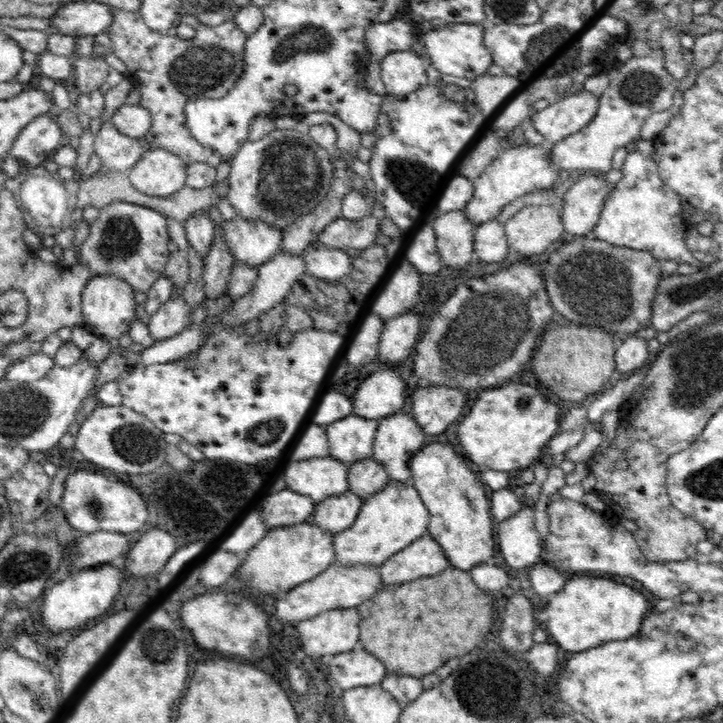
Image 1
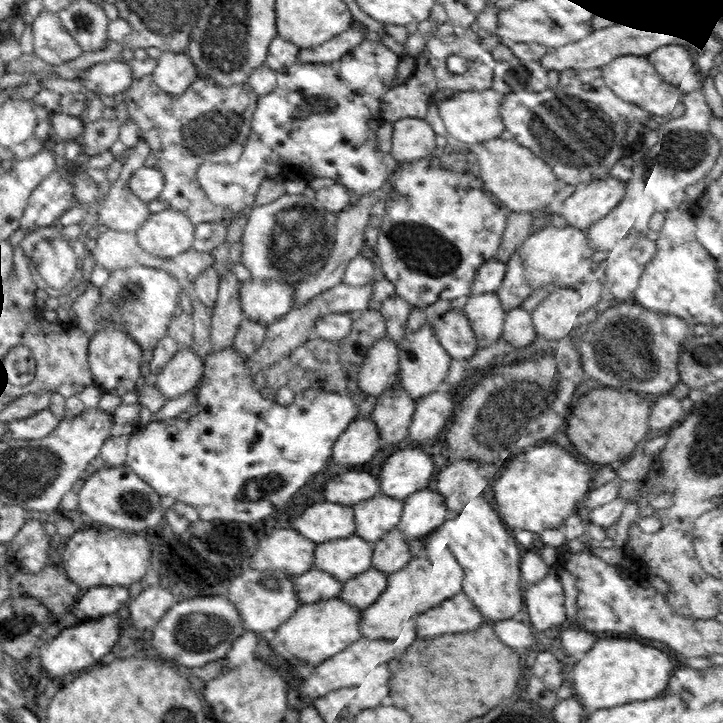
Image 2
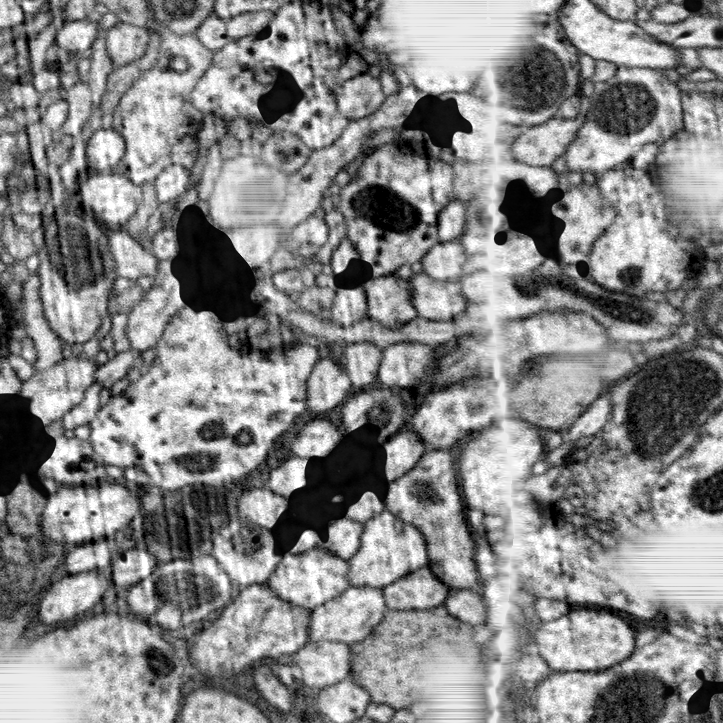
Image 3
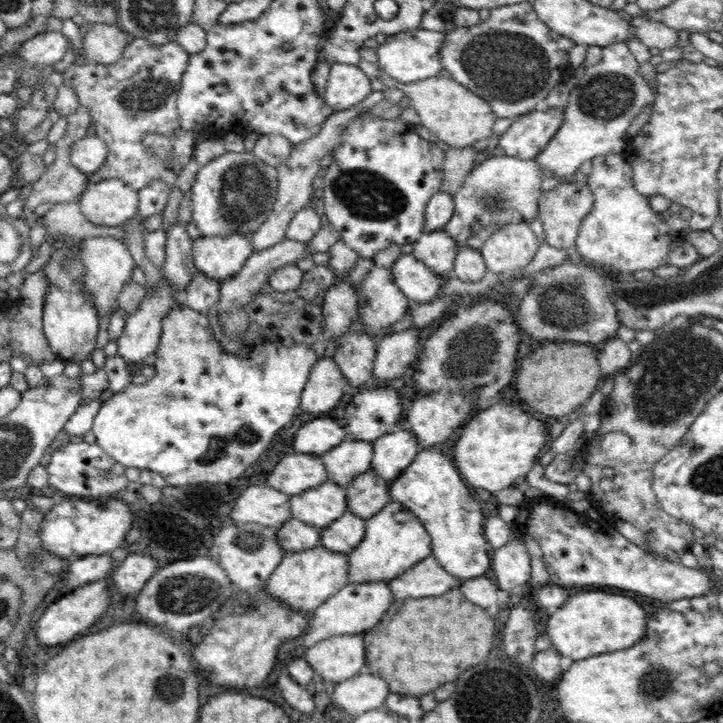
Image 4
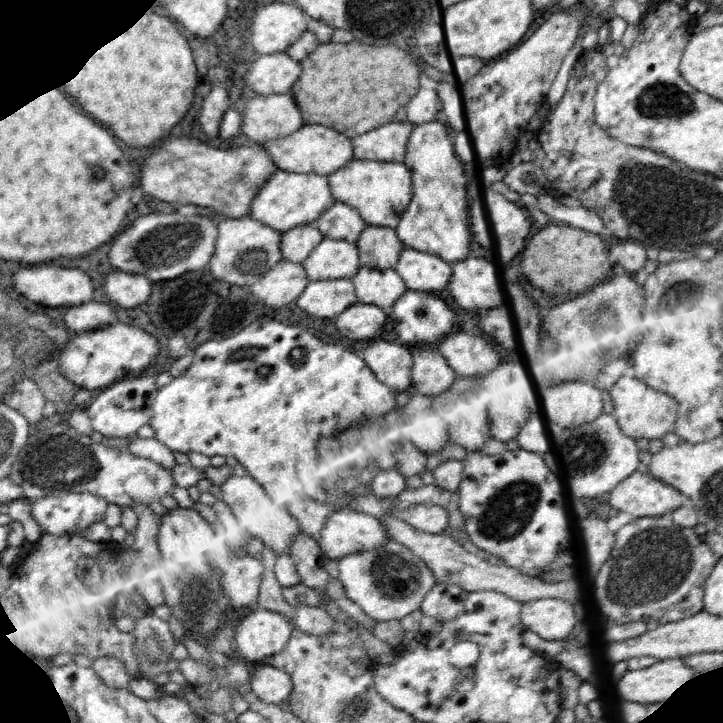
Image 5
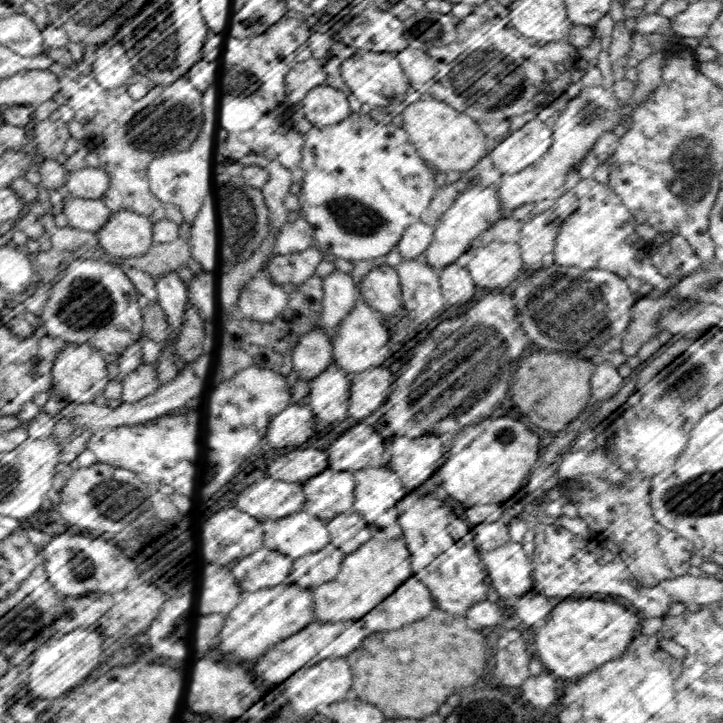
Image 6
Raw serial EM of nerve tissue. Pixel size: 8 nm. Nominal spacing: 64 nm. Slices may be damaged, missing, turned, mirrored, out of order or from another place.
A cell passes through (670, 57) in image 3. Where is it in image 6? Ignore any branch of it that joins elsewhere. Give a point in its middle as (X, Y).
(542, 16)

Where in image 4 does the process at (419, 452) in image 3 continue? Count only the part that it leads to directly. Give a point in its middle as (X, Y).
(392, 453)

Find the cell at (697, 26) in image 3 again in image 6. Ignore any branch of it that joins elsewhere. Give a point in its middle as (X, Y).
(695, 23)

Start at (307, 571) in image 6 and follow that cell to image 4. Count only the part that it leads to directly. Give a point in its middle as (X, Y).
(345, 533)

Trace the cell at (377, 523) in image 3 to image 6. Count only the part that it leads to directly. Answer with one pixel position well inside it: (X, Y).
(370, 575)

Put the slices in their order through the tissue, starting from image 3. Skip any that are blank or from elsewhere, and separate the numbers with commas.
3, 5, 4, 2, 1, 6

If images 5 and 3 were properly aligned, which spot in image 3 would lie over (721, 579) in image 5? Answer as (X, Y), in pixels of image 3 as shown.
(582, 35)

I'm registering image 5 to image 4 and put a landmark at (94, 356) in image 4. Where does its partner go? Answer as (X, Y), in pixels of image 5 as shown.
(190, 499)

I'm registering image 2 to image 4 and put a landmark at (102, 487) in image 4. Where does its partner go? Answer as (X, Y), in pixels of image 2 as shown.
(132, 516)

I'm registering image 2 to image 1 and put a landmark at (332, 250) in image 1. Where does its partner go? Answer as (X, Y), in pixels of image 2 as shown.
(335, 313)

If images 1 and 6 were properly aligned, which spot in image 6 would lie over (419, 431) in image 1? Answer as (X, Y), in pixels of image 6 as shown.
(401, 475)

